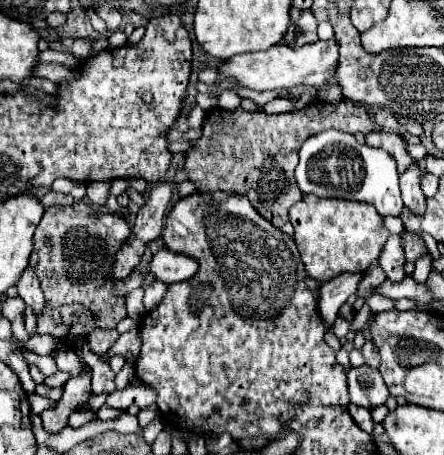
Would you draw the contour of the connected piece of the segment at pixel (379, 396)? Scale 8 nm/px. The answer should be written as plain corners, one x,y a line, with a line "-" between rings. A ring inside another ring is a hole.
368,365
350,369
348,393
350,393
350,401
354,405
362,405
362,407
386,403
386,399
390,395
386,383
382,381
382,375
378,373
378,369
372,369

